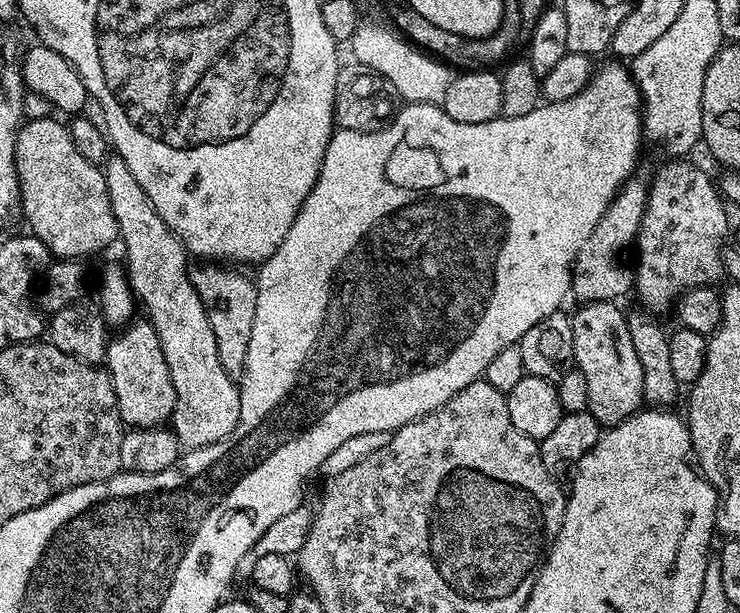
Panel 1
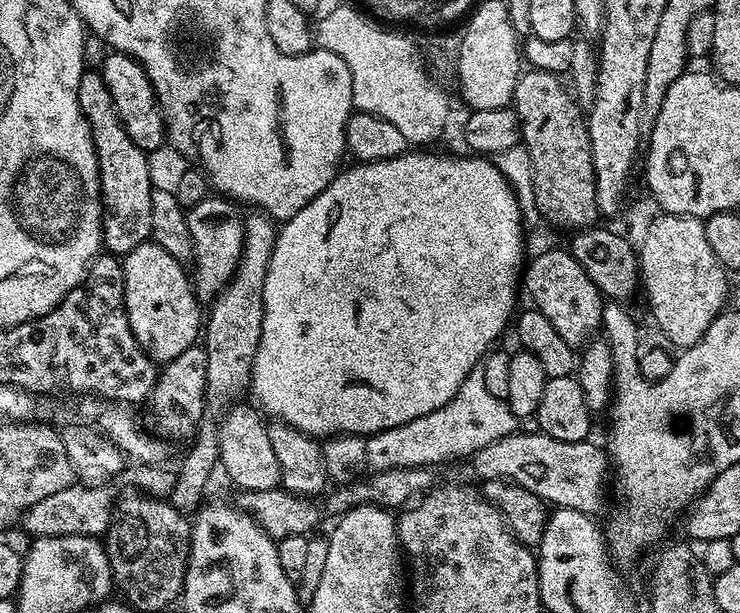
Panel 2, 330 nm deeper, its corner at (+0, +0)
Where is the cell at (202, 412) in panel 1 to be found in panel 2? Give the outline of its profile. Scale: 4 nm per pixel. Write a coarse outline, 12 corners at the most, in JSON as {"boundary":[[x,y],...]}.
{"boundary":[[231,405],[218,420],[219,467],[244,492],[280,483],[268,424]]}

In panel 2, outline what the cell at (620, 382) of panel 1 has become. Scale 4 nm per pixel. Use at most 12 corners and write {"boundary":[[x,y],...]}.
{"boundary":[[571,251],[529,259],[531,307],[577,350],[597,334],[605,297]]}

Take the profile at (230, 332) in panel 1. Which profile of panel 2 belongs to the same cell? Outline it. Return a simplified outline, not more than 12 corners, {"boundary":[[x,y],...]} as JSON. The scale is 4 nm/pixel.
{"boundary":[[210,194],[187,209],[190,279],[214,301],[236,273],[244,216]]}

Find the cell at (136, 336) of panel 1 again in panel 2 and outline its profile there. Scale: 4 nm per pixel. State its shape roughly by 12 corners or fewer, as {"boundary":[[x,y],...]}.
{"boundary":[[145,242],[123,257],[138,346],[169,364],[202,336],[185,265]]}

